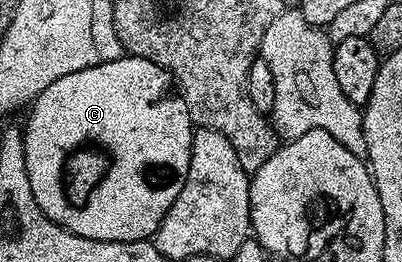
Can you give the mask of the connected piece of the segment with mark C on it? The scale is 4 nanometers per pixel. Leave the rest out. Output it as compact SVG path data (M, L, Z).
M125 55L115 61L101 61L92 67L84 67L84 71L72 71L72 75L64 75L64 79L56 79L52 87L48 87L29 106L30 114L26 117L26 125L22 129L24 143L24 163L28 171L28 183L32 183L32 195L40 207L40 211L52 223L80 235L84 239L97 241L145 241L153 238L160 227L164 215L168 215L168 207L176 203L176 195L180 195L180 187L184 187L184 179L188 175L188 163L192 155L192 143L196 126L190 122L188 107L181 96L162 97L166 93L168 74L156 63L148 59Z

